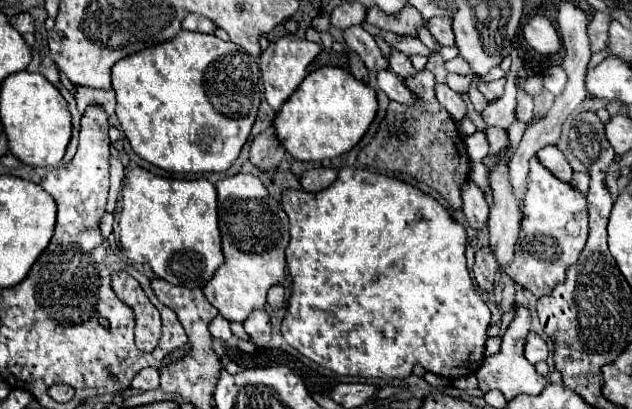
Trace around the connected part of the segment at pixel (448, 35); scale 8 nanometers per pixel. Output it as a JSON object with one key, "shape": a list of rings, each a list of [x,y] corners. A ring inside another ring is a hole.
{"shape":[[[433,17],[427,22],[427,28],[442,46],[453,46],[455,44],[455,34],[451,30],[449,18]]]}

